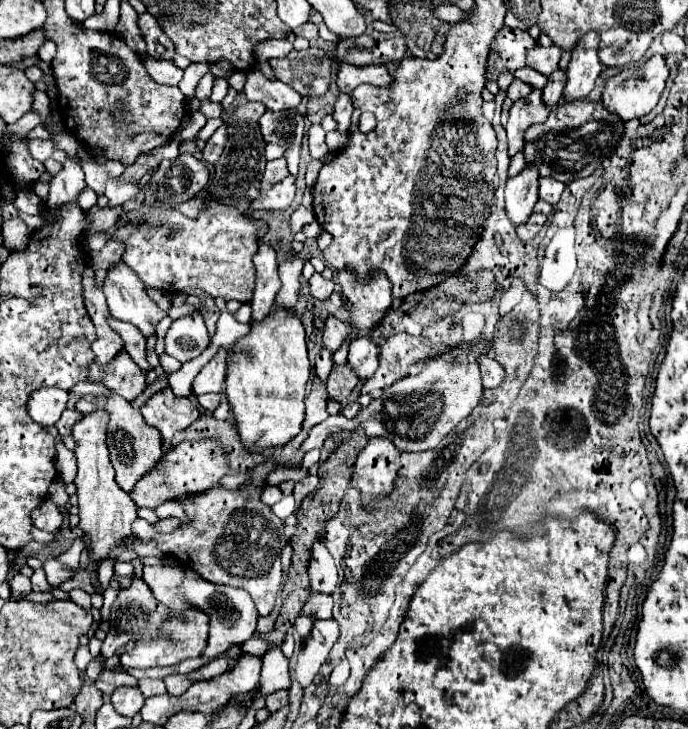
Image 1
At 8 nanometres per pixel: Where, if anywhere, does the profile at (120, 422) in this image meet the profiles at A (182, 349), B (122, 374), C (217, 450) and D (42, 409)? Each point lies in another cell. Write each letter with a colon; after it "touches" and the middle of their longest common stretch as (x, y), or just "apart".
A: apart
B: touches (120, 397)
C: touches (150, 472)
D: apart

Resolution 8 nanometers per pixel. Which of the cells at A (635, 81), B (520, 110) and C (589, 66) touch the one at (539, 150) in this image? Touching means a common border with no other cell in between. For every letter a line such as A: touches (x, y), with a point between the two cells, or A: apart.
A: touches (612, 111)
B: touches (534, 125)
C: touches (575, 101)

